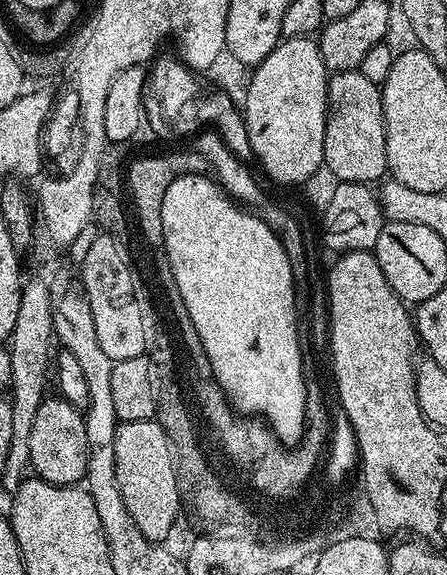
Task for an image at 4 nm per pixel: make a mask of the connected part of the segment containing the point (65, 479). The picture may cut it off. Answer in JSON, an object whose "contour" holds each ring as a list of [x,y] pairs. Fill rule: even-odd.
{"contour":[[[60,396],[46,397],[39,404],[39,412],[35,412],[35,424],[31,424],[31,470],[42,482],[49,482],[53,486],[75,486],[85,481],[87,472],[87,428],[82,411]]]}

